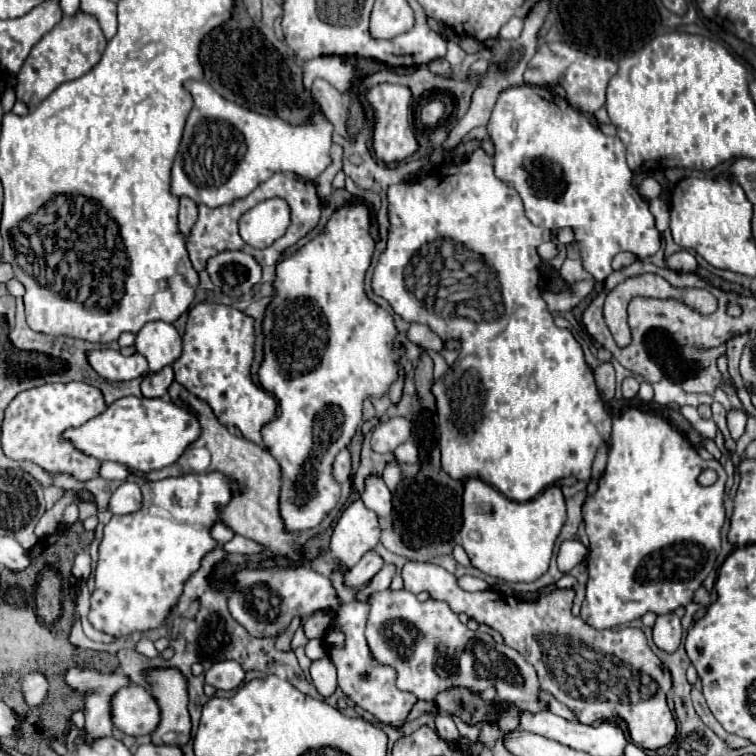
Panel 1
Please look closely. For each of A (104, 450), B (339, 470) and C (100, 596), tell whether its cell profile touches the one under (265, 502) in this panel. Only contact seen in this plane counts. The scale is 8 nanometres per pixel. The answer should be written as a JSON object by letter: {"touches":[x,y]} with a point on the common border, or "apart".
{"A":{"touches":[191,413]},"B":"apart","C":{"touches":[231,496]}}

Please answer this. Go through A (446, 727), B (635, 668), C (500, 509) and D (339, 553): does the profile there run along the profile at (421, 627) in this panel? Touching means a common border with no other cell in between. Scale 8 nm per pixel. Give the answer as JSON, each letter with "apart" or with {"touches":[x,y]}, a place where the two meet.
{"A":"apart","B":{"touches":[526,662]},"C":"apart","D":"apart"}

